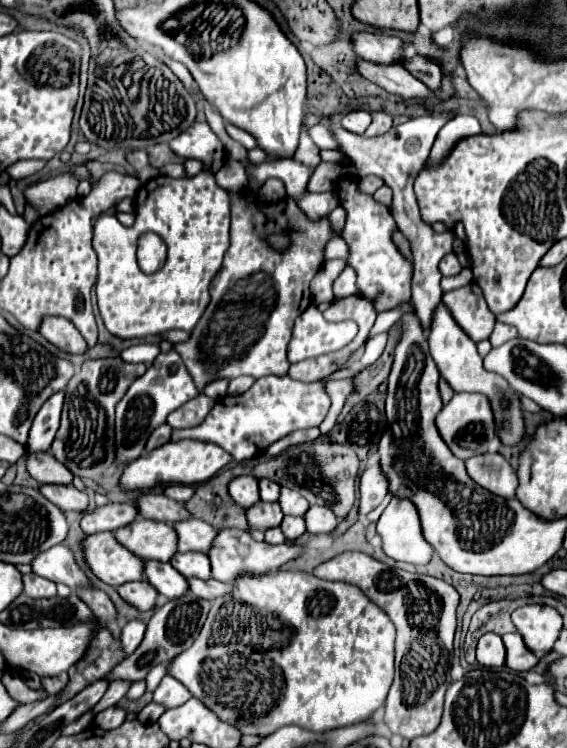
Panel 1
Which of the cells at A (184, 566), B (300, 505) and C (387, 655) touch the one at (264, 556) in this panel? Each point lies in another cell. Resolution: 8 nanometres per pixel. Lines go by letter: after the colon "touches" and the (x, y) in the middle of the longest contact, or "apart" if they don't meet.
A: touches (210, 565)
B: apart
C: touches (255, 575)

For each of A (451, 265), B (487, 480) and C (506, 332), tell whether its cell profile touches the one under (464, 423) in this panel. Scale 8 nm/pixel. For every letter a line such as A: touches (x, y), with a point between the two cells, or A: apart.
A: apart
B: touches (479, 454)
C: apart

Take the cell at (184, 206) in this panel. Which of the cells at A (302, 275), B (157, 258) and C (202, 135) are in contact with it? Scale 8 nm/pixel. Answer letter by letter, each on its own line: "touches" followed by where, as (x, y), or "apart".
A: touches (222, 260)
B: touches (136, 253)
C: touches (208, 170)

